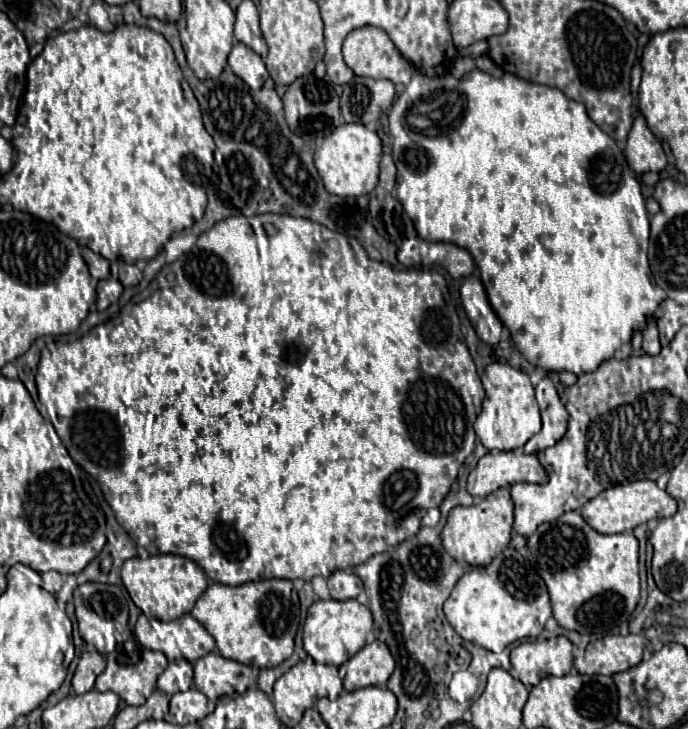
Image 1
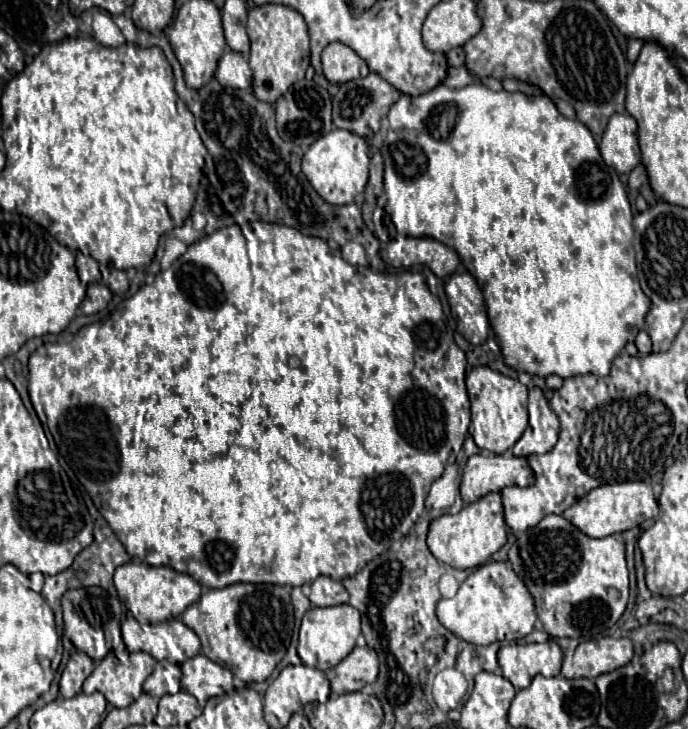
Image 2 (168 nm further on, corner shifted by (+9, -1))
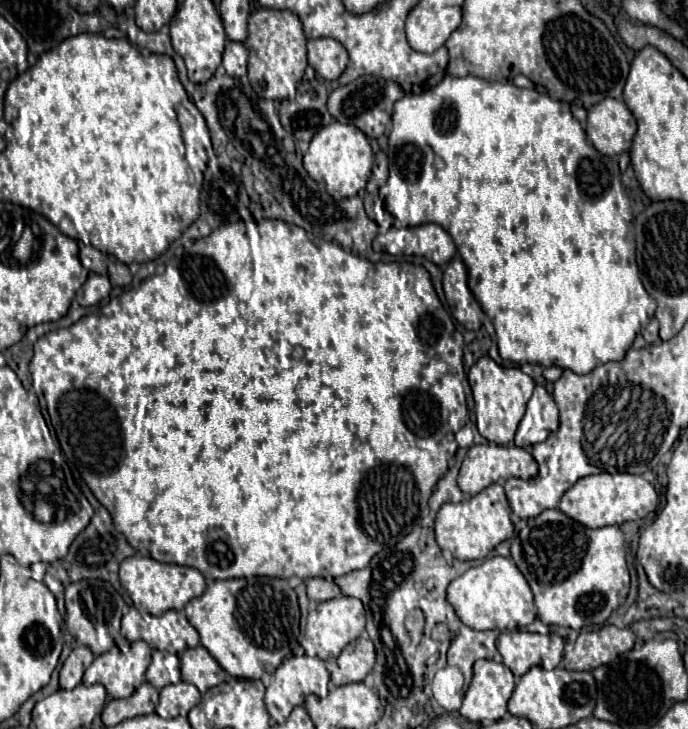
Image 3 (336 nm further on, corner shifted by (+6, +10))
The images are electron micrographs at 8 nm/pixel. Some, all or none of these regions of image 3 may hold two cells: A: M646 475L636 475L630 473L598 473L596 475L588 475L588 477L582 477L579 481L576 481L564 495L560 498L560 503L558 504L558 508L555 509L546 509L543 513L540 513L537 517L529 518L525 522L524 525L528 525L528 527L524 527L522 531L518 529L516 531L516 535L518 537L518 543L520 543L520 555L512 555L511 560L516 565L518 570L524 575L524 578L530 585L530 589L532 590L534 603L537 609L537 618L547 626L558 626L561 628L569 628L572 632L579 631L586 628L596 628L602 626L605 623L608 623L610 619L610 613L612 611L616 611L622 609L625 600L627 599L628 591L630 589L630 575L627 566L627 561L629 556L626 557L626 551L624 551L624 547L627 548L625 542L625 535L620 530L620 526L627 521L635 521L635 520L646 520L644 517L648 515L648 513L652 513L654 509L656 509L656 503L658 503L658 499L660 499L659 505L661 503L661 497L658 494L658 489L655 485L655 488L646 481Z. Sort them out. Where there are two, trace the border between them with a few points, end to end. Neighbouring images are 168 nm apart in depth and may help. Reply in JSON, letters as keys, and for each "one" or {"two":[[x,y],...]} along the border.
{"A":{"two":[[557,509],[577,522],[591,528],[598,528],[609,524],[619,526]]}}

